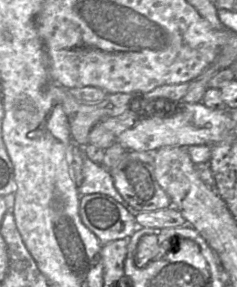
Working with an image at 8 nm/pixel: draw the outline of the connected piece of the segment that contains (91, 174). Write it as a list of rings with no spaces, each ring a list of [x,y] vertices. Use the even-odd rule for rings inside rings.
[[[82,147],[82,153],[83,153],[83,182],[82,182],[81,186],[78,187],[79,195],[83,196],[83,195],[90,195],[90,194],[94,194],[94,193],[100,193],[100,194],[108,195],[108,196],[112,197],[113,199],[115,199],[118,203],[120,203],[125,209],[127,209],[127,211],[129,213],[131,213],[133,216],[136,216],[139,212],[137,210],[135,210],[133,207],[131,207],[122,198],[120,193],[116,190],[116,188],[114,186],[113,178],[110,174],[110,171],[106,170],[100,164],[96,164],[96,163],[92,162],[89,158],[87,158],[86,154],[83,151],[83,147]]]

